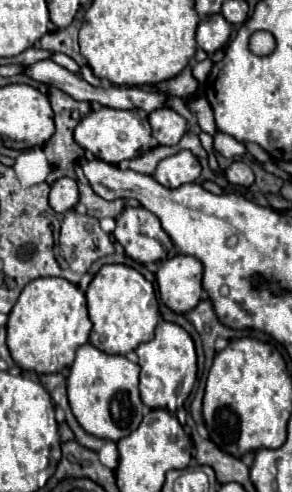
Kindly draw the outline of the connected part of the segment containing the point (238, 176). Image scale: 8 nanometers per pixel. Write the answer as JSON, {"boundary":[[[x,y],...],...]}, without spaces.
{"boundary":[[[236,160],[226,168],[226,178],[236,186],[250,186],[254,182],[254,172],[246,162]]]}

